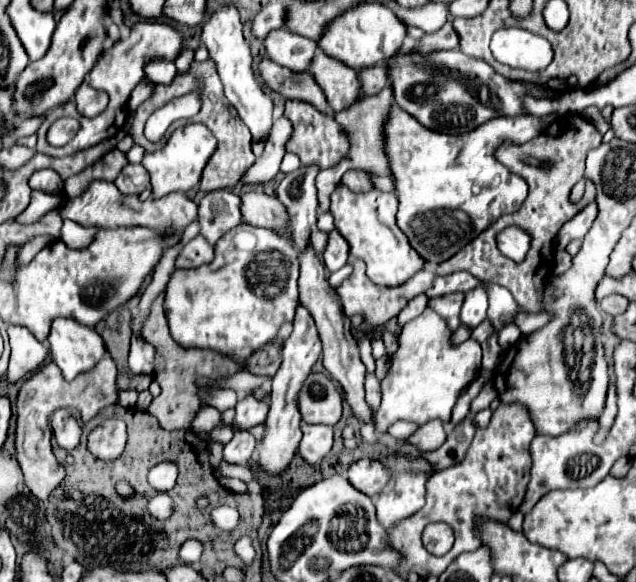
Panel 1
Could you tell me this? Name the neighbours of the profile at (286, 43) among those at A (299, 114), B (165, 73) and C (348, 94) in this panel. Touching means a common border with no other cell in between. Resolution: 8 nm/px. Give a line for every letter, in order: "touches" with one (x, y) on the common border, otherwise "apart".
A: apart
B: apart
C: touches (313, 58)

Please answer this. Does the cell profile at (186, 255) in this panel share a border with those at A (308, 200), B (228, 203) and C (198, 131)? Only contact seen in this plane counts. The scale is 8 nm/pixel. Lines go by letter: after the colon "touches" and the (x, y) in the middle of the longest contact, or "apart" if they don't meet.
A: touches (199, 265)
B: touches (207, 239)
C: apart

